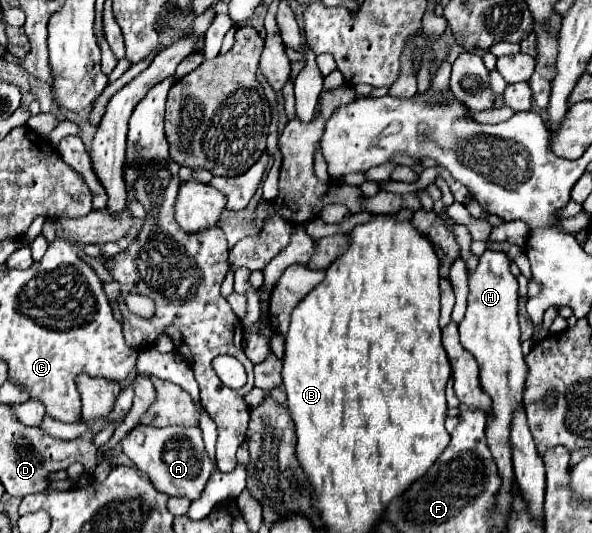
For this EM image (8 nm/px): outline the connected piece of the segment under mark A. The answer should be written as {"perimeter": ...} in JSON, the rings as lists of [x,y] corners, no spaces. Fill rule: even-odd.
{"perimeter":[[[138,426],[122,440],[122,452],[130,456],[138,470],[150,476],[152,484],[170,496],[186,496],[190,500],[200,498],[210,472],[214,470],[202,442],[200,428],[152,428],[152,426]]]}

